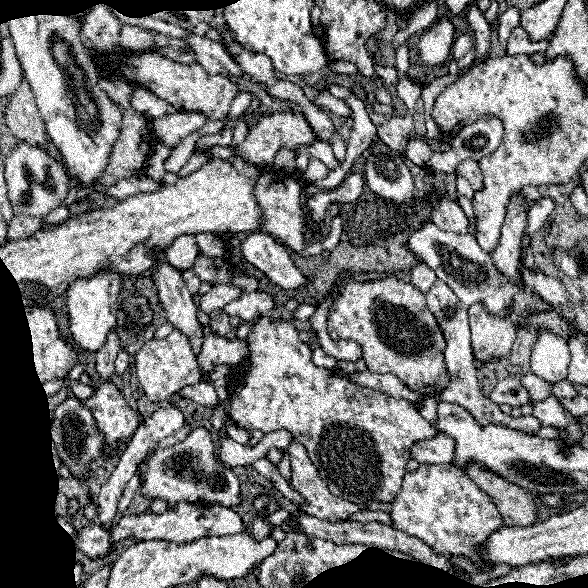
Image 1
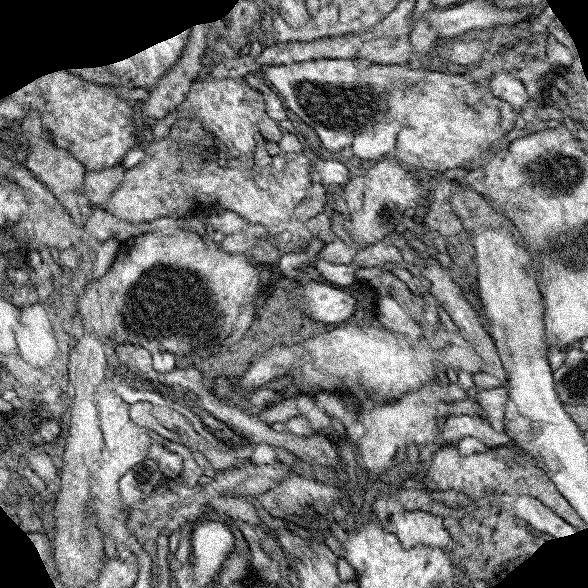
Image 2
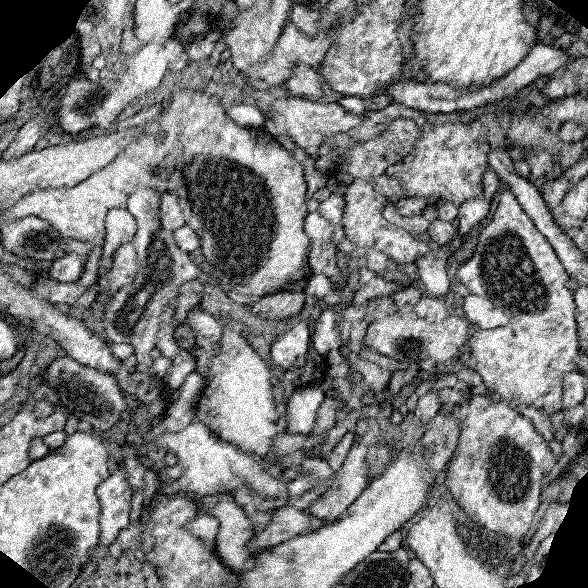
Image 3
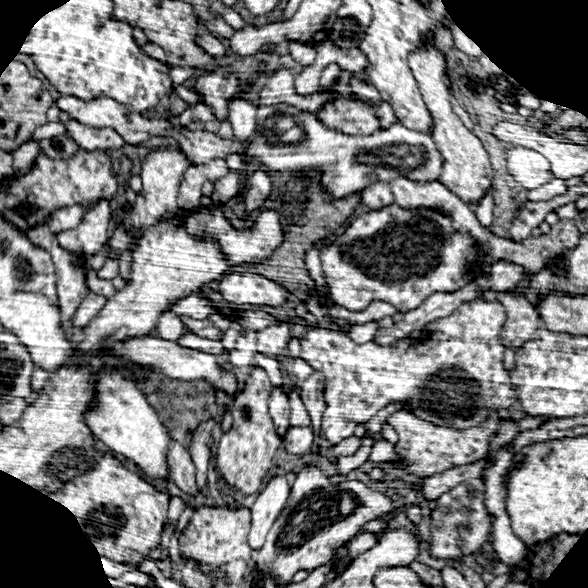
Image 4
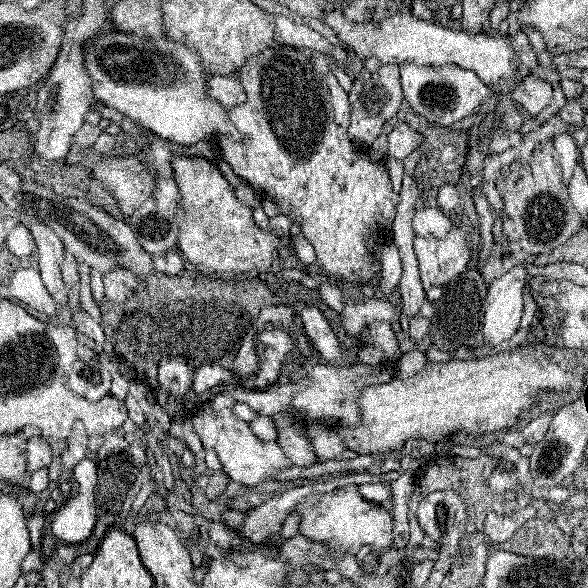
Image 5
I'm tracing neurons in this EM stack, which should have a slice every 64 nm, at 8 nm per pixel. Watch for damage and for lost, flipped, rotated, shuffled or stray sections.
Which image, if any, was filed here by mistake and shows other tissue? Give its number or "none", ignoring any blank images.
none

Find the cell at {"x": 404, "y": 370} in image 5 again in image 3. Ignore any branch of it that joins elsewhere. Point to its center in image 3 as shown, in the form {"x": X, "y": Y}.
{"x": 285, "y": 443}

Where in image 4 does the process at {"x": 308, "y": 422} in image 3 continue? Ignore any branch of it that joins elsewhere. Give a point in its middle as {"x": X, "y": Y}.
{"x": 195, "y": 306}

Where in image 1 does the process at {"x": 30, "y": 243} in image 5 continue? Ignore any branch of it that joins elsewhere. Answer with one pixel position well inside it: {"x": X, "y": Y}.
{"x": 565, "y": 262}

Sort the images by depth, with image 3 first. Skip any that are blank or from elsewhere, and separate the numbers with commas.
3, 2, 4, 1, 5

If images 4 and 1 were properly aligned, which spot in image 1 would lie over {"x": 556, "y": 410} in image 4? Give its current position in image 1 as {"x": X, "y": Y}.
{"x": 421, "y": 530}

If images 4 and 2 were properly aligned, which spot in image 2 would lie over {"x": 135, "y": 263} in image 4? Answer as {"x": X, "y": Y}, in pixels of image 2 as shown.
{"x": 430, "y": 380}

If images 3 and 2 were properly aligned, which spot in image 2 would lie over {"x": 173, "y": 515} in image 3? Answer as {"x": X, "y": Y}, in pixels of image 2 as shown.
{"x": 447, "y": 468}

